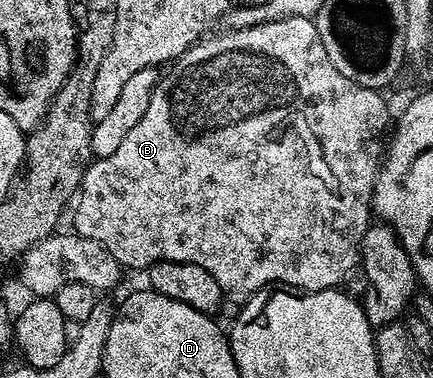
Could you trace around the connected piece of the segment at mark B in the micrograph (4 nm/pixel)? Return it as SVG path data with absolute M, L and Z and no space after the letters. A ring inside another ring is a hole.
M286 17L241 31L228 29L225 32L225 35L220 35L217 39L201 38L175 60L170 67L172 72L165 79L163 76L152 90L150 105L146 108L142 121L138 121L138 125L130 129L130 134L122 140L118 150L110 153L110 157L93 158L88 164L88 168L84 170L84 179L80 182L80 201L72 215L71 230L110 249L112 256L124 269L147 269L158 261L182 261L202 265L202 269L206 269L206 273L210 273L210 277L218 281L224 297L241 305L263 287L273 285L299 289L304 293L339 288L344 278L357 270L361 262L360 246L374 215L372 194L376 176L380 174L382 166L382 140L390 127L388 103L380 96L383 94L377 88L358 85L350 81L350 77L342 77L342 73L334 69L334 63L330 61L330 57L326 57L326 49L322 49L322 41L312 19Z

